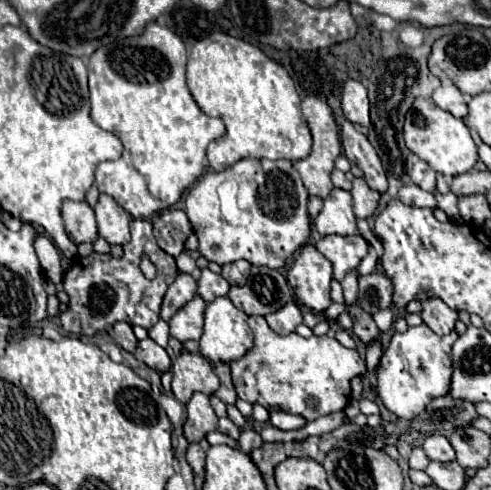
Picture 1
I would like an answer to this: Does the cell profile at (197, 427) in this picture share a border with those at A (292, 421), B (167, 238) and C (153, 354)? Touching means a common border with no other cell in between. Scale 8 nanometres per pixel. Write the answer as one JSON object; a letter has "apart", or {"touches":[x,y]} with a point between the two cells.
{"A":"apart","B":"apart","C":"apart"}

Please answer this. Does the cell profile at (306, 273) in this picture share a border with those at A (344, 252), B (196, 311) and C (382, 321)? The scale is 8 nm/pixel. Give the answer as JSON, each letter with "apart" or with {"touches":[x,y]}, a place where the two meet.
{"A":{"touches":[325,258]},"B":"apart","C":"apart"}

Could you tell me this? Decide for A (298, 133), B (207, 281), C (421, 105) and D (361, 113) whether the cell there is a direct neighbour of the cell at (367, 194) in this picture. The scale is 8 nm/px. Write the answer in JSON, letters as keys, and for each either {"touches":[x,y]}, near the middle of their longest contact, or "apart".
{"A":"apart","B":"apart","C":"apart","D":"apart"}

